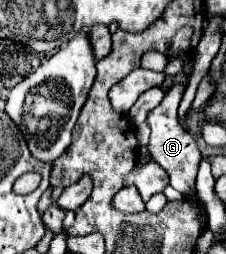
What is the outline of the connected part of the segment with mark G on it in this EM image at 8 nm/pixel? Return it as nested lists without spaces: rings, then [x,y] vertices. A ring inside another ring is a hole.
[[[174,85],[164,95],[164,101],[154,111],[150,111],[146,123],[152,129],[150,145],[148,145],[150,153],[152,153],[152,159],[168,173],[168,177],[172,181],[172,187],[176,191],[180,191],[184,197],[190,197],[190,195],[194,195],[194,181],[196,181],[196,173],[198,173],[198,165],[202,161],[202,155],[196,147],[194,137],[180,125],[180,119],[178,119],[178,113],[176,113],[176,109],[180,105],[180,99],[182,99],[182,93],[184,93],[184,87]]]

